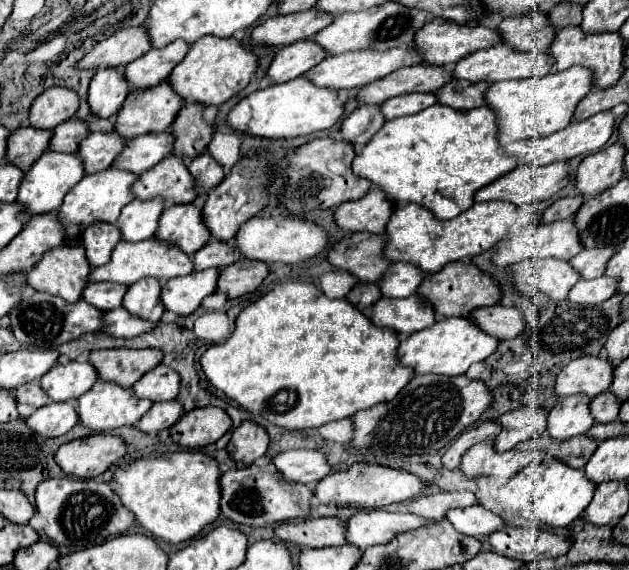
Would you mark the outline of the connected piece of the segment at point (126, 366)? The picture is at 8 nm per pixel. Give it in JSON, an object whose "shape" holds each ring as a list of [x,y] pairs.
{"shape":[[[104,349],[92,351],[88,361],[98,371],[98,379],[130,389],[136,379],[162,361],[162,353],[158,349]]]}

